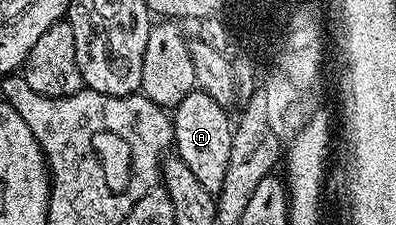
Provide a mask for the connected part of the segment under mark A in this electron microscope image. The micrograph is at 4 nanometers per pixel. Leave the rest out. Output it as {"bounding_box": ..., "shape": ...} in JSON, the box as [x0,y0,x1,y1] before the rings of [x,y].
{"bounding_box":[172,90,234,194],"shape":[[[194,90],[172,109],[173,139],[175,152],[187,170],[199,178],[203,190],[216,194],[223,186],[223,178],[227,175],[227,161],[231,159],[231,138],[234,125],[230,113],[215,98],[211,98],[208,90]]]}

